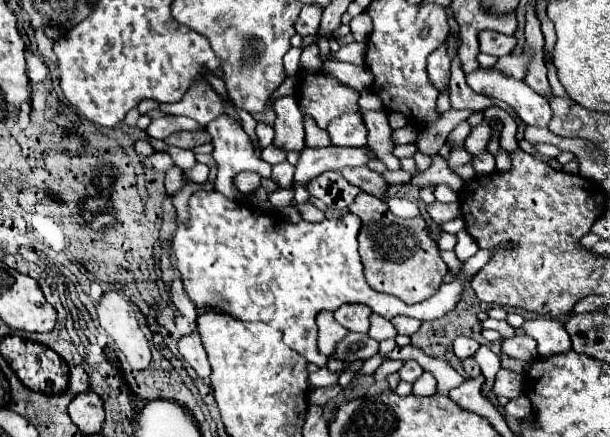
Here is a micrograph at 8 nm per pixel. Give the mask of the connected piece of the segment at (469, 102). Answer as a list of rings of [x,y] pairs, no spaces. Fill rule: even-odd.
[[[448,18],[447,22],[450,26],[451,34],[457,40],[457,50],[452,61],[452,76],[450,76],[450,90],[452,90],[450,102],[452,102],[452,108],[458,108],[458,110],[487,110],[493,106],[500,107],[515,118],[518,125],[516,138],[518,140],[523,139],[525,125],[511,106],[505,102],[496,100],[496,98],[488,98],[488,96],[476,94],[476,92],[466,84],[466,78],[464,78],[464,72],[462,71],[461,62],[458,57],[460,28],[454,18]]]

